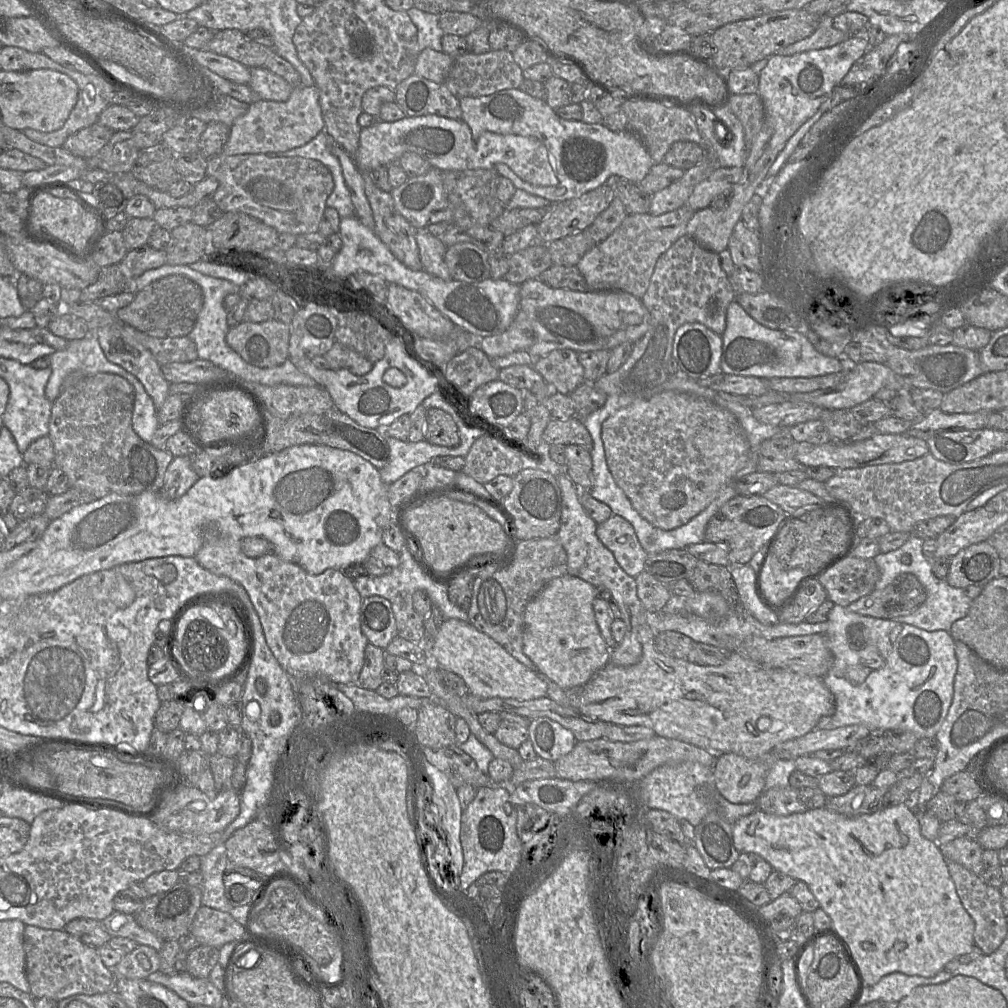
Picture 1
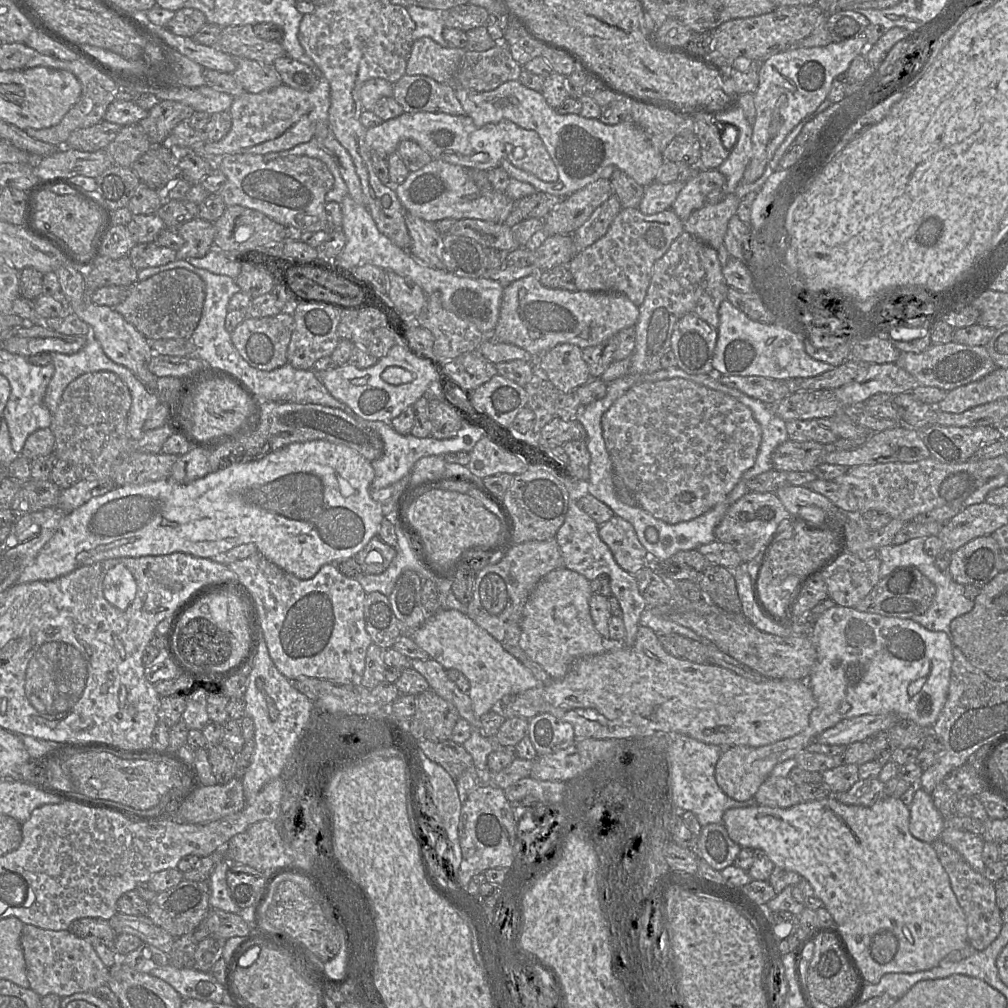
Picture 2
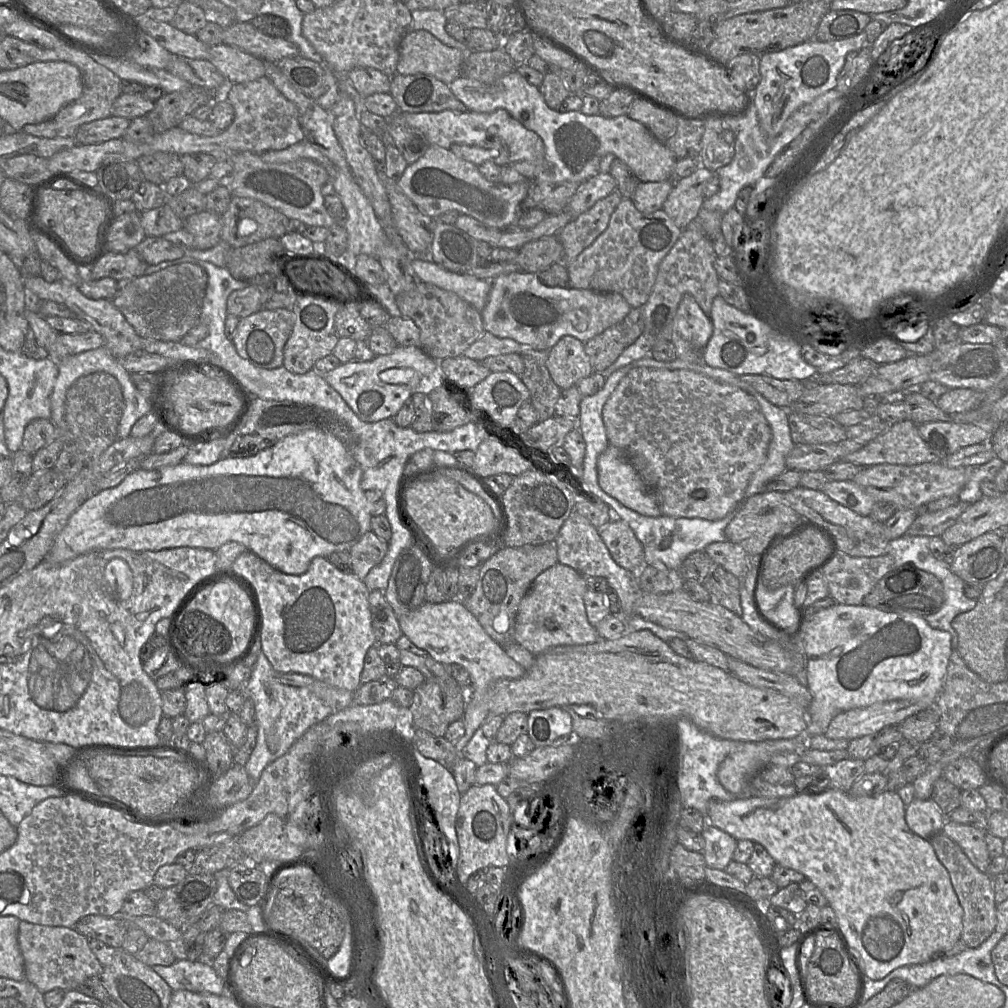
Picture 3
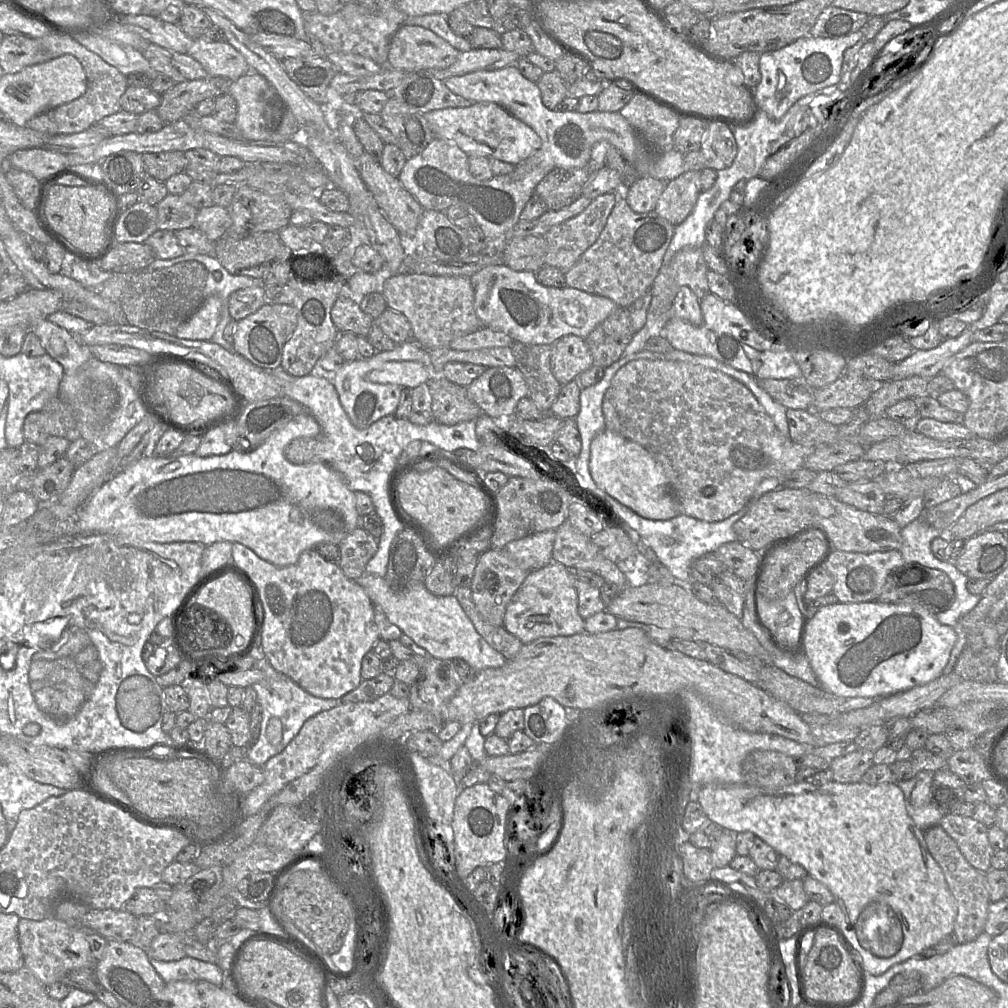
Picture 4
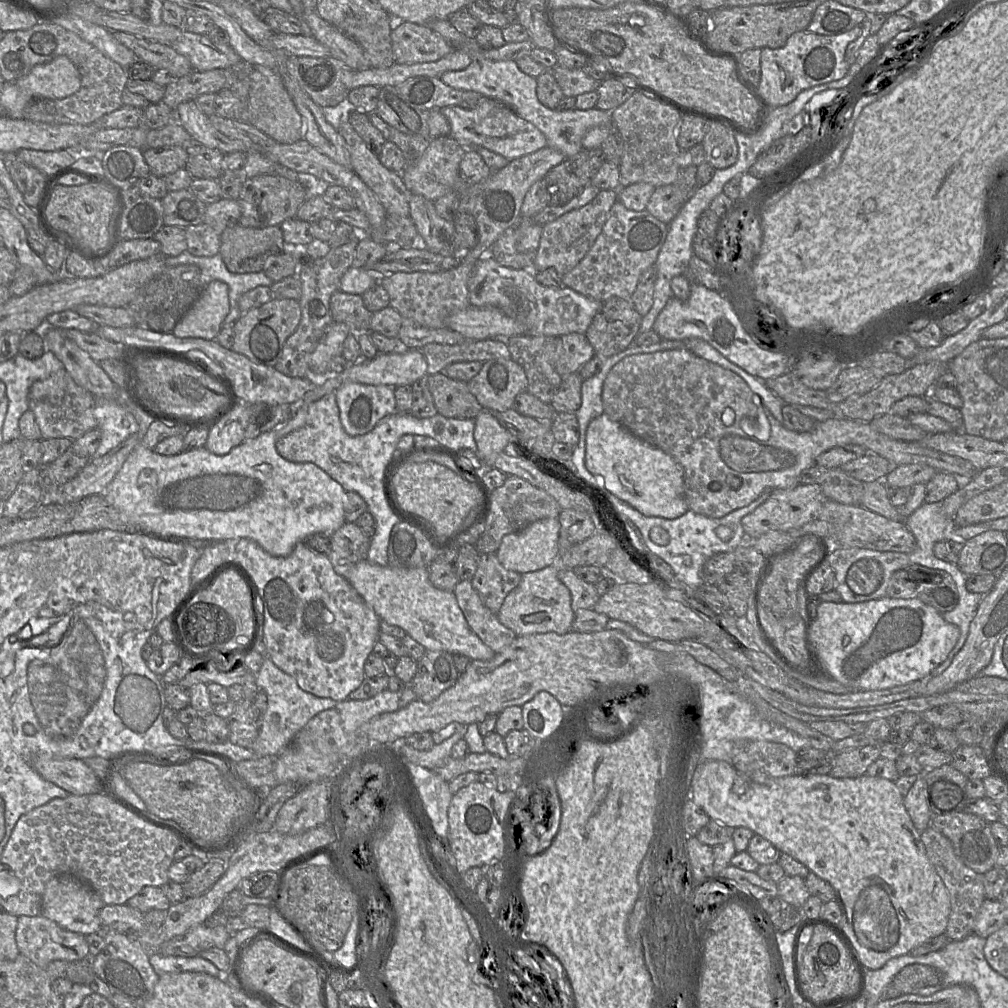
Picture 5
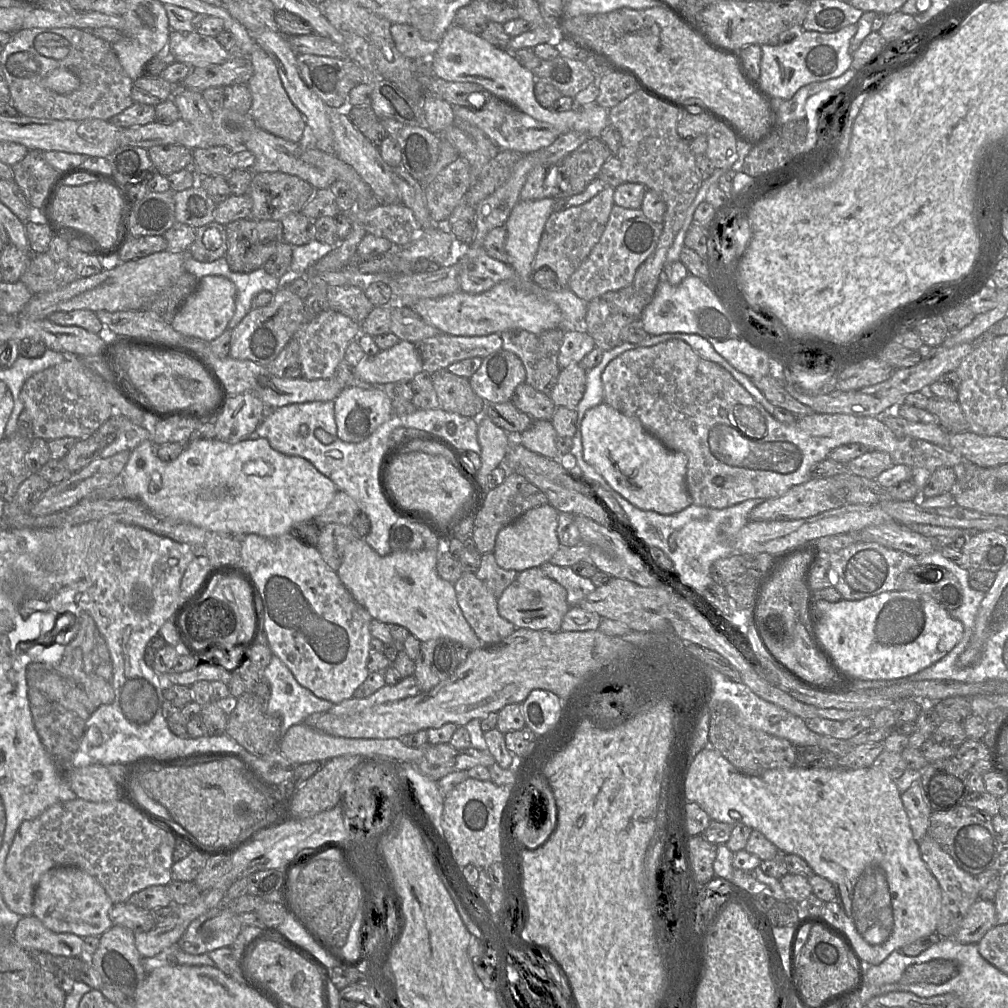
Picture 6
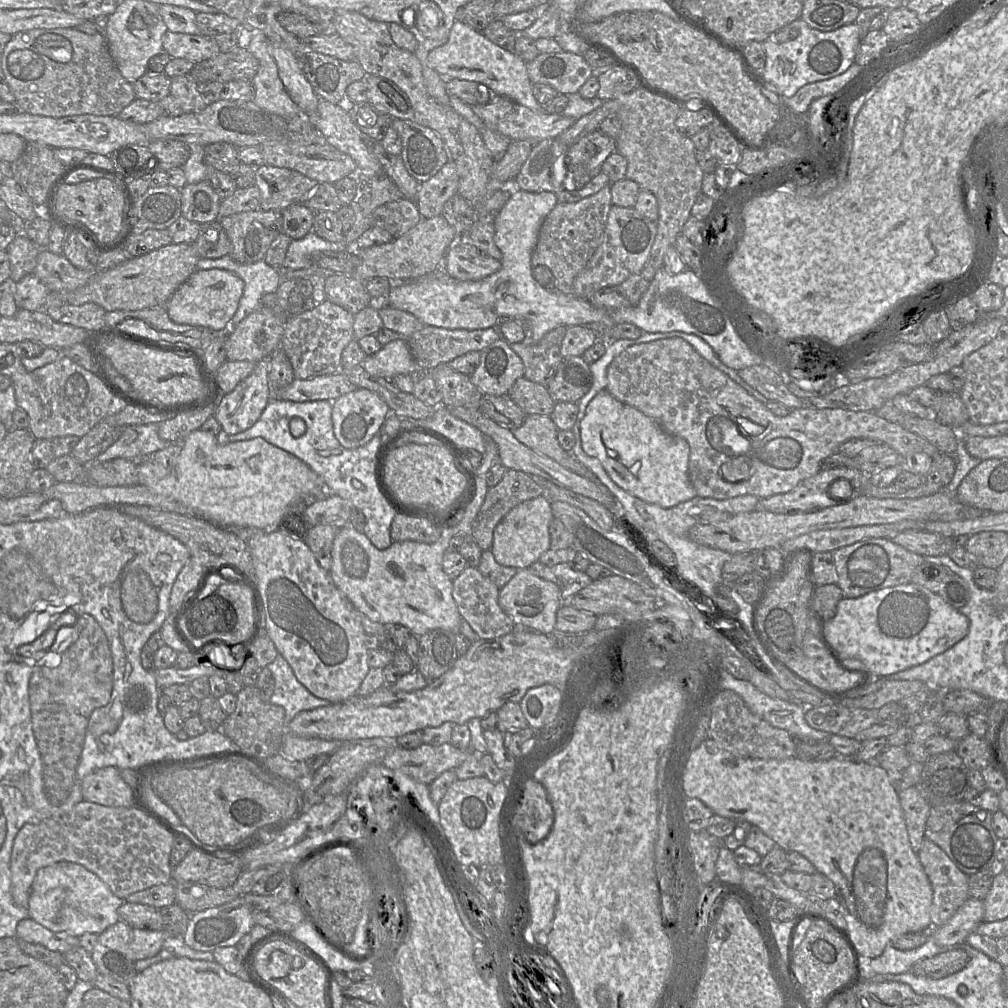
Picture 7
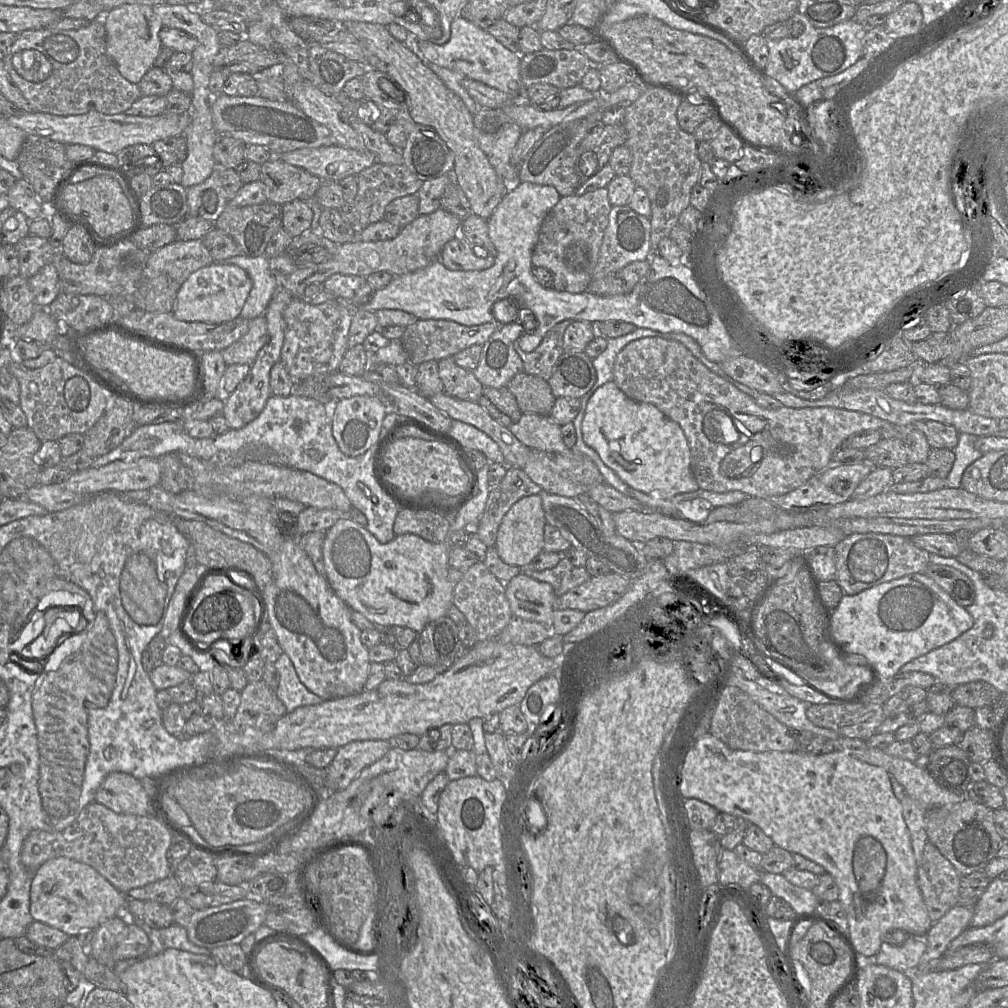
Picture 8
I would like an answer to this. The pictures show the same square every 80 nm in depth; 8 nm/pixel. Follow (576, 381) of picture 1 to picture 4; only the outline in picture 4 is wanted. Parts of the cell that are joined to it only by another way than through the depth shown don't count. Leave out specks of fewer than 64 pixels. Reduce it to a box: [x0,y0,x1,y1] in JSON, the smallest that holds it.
[551,335,594,386]

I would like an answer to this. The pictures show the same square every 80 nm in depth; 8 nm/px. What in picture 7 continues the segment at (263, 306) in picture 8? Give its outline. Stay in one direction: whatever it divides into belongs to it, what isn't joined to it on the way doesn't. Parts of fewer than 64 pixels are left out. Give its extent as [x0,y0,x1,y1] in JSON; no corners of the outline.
[196,255,282,328]

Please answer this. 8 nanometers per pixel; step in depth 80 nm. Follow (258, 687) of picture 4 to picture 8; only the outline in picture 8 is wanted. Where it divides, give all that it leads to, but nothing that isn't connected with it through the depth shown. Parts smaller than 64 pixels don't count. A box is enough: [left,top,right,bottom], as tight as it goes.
[274,652,325,713]

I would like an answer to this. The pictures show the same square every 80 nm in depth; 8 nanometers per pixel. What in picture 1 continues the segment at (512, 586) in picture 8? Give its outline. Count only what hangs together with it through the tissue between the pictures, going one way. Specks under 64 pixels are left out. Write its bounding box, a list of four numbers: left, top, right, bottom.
[523,574,610,691]

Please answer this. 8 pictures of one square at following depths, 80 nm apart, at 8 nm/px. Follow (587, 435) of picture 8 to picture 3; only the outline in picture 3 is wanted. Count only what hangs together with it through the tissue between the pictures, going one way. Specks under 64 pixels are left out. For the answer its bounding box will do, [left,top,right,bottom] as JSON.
[597,445,661,516]

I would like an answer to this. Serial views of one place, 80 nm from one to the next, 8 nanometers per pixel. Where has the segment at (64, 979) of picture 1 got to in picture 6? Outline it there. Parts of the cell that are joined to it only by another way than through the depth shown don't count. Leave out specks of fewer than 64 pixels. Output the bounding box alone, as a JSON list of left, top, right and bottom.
[13,916,84,957]

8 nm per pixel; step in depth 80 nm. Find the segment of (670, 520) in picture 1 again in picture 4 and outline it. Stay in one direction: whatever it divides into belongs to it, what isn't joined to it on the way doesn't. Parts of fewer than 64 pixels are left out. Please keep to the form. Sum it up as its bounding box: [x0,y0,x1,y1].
[602,359,816,522]

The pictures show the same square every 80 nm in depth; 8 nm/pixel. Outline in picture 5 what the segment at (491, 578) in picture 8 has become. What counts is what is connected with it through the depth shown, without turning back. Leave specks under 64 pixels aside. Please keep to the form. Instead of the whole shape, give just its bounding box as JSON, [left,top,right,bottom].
[454,580,517,653]

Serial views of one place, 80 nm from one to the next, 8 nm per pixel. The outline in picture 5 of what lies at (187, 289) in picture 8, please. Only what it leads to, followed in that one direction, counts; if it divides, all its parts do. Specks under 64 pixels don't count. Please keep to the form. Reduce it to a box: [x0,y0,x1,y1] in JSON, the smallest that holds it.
[173,280,230,340]

